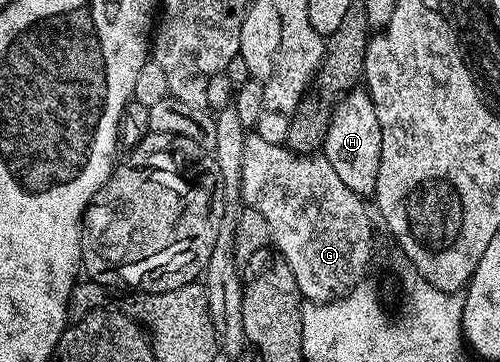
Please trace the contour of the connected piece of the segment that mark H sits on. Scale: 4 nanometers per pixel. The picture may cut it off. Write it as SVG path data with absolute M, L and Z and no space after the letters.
M355 87L348 90L340 97L332 110L332 118L329 119L329 127L325 133L322 146L322 155L334 167L334 171L360 197L371 198L376 192L378 183L378 163L382 155L382 127L378 127L378 114L374 111L374 103L370 99L368 90L363 87Z

